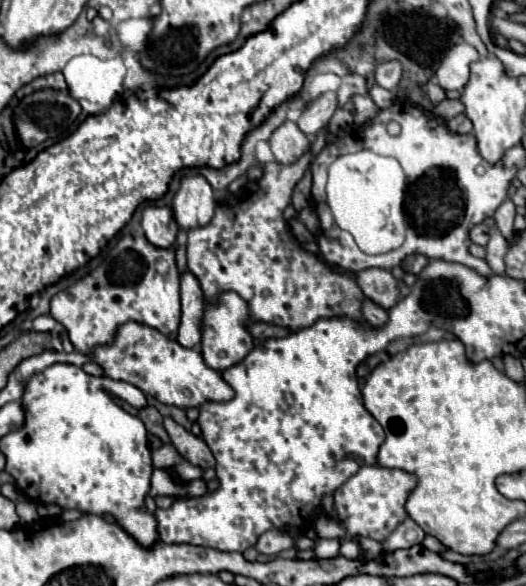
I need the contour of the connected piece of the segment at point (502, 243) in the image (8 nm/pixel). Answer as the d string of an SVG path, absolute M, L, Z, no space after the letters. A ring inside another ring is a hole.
M496 226L490 228L490 242L486 246L486 262L490 264L492 272L498 276L506 276L506 268L504 268L506 250L508 250L506 238L500 234L500 230Z

